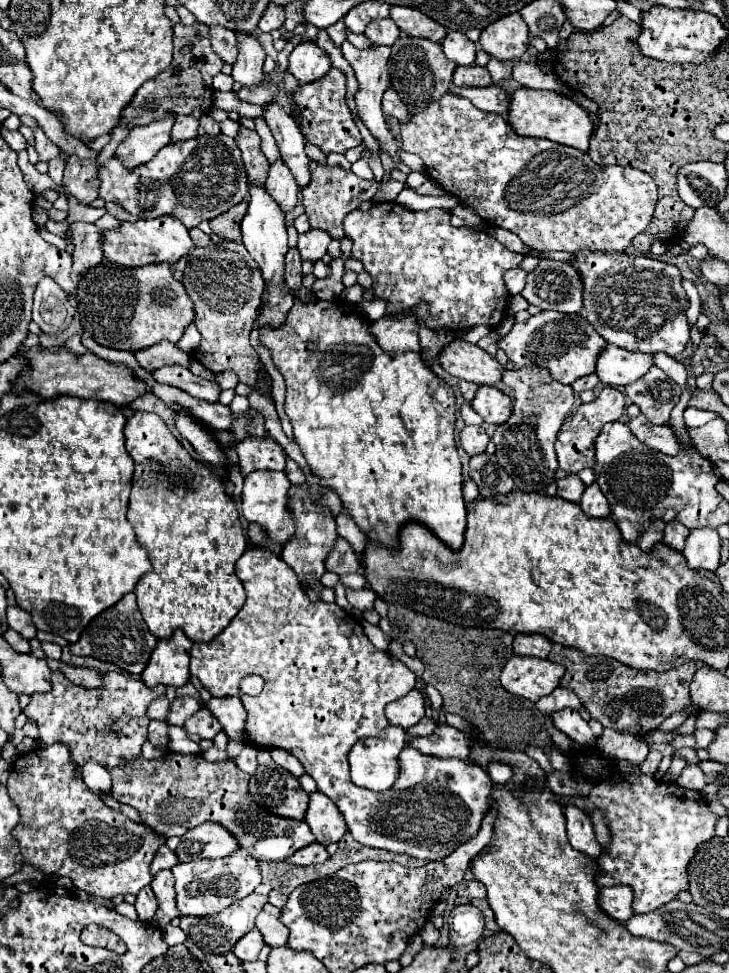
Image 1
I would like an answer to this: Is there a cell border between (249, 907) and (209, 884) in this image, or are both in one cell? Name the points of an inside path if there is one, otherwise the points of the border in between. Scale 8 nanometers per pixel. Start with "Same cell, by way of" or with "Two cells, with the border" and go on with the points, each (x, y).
Two cells, with the border (180, 916), (216, 917), (225, 908), (229, 908), (235, 902), (240, 902), (255, 891)

